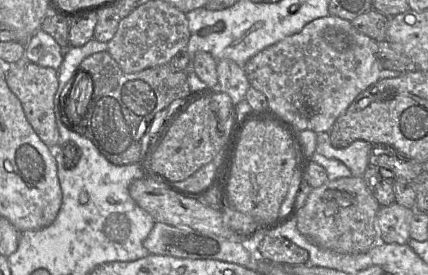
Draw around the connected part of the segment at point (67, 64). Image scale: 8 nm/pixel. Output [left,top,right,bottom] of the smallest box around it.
[54,38,108,117]

